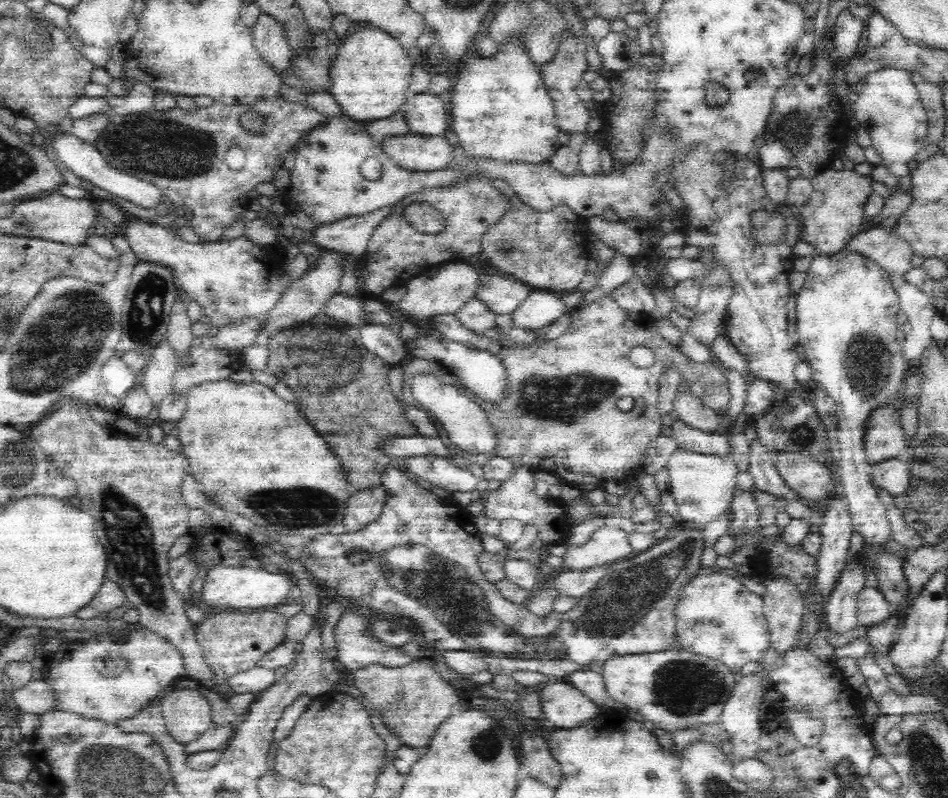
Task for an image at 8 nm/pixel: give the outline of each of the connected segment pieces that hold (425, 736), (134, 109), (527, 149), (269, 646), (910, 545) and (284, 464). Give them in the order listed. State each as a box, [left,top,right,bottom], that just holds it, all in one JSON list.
[[354,662,459,748],[104,82,155,117],[450,37,560,165],[195,609,288,683],[876,487,922,554],[174,380,352,539]]

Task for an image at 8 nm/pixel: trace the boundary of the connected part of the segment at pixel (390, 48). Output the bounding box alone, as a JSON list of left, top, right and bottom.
[329,26,414,122]

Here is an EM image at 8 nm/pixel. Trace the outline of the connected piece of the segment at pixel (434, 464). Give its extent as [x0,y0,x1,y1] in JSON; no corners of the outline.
[404,455,479,492]

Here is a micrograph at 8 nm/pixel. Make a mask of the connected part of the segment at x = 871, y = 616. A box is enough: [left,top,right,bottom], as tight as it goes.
[857,588,892,628]

